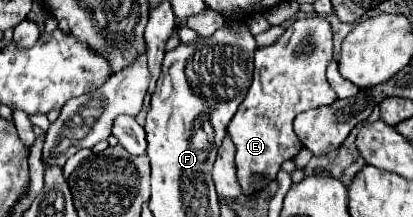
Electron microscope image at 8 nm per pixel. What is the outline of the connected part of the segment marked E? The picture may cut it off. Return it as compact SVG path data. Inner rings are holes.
M307 16L295 20L281 40L273 46L259 48L255 52L255 72L253 84L241 102L237 114L227 126L227 134L235 144L235 166L239 176L239 186L243 184L243 194L253 198L261 190L275 180L281 164L285 160L295 158L303 144L293 132L293 120L299 112L331 106L337 100L337 94L329 86L325 78L327 64L333 56L333 40L331 26L325 18ZM253 176L263 178L263 182L255 182Z

